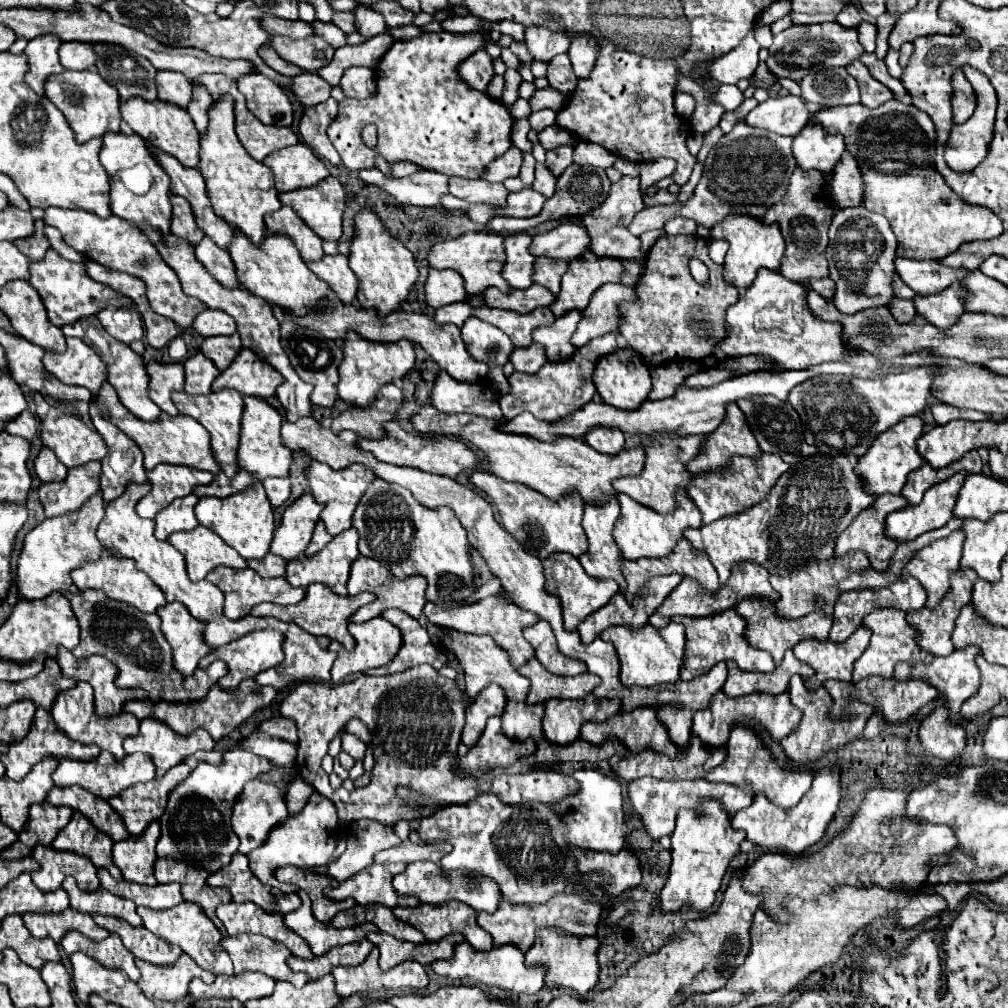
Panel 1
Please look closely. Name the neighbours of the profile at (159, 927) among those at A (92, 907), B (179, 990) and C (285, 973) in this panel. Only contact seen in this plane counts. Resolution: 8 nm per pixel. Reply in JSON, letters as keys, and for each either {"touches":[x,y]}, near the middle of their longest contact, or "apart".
{"A":{"touches":[139,916]},"B":{"touches":[197,964]},"C":{"touches":[227,954]}}

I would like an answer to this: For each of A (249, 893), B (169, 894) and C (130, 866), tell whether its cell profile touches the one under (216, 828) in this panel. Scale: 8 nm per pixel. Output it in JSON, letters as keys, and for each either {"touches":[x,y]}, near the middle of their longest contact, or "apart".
{"A":{"touches":[226,865]},"B":"apart","C":{"touches":[158,839]}}

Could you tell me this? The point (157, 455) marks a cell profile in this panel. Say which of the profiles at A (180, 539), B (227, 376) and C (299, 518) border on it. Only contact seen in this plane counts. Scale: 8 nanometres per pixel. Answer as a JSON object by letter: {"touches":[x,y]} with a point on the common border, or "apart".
{"A":"apart","B":"apart","C":"apart"}

